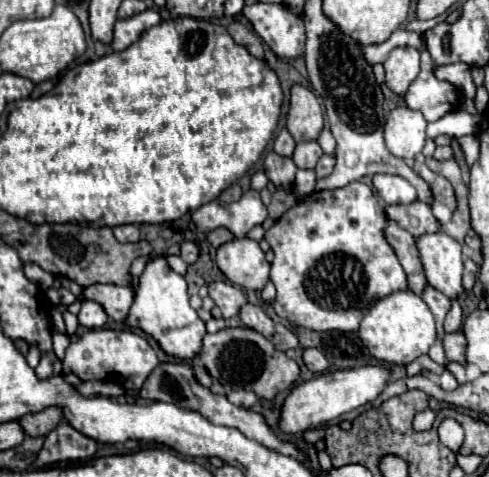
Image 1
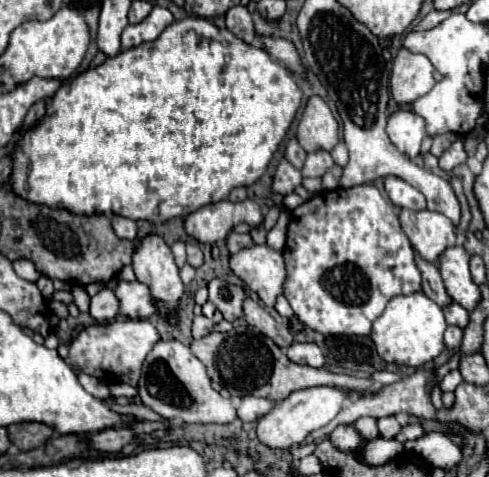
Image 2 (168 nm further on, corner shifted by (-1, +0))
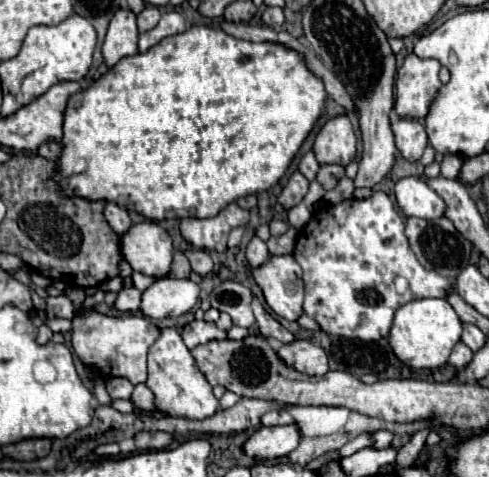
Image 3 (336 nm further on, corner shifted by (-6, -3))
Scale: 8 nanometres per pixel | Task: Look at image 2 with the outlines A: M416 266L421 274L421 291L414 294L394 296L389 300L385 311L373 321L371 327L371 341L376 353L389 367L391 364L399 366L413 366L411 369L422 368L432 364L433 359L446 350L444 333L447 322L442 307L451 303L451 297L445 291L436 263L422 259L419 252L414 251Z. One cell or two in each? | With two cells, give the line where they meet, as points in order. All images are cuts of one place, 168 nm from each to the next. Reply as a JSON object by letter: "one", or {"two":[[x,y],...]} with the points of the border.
{"A":{"two":[[421,291],[431,299],[441,307]]}}

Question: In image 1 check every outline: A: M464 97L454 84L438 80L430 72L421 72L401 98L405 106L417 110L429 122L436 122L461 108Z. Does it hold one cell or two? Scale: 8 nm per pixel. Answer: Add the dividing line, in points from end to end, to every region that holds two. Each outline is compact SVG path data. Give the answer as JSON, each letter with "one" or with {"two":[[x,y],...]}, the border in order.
{"A":"one"}

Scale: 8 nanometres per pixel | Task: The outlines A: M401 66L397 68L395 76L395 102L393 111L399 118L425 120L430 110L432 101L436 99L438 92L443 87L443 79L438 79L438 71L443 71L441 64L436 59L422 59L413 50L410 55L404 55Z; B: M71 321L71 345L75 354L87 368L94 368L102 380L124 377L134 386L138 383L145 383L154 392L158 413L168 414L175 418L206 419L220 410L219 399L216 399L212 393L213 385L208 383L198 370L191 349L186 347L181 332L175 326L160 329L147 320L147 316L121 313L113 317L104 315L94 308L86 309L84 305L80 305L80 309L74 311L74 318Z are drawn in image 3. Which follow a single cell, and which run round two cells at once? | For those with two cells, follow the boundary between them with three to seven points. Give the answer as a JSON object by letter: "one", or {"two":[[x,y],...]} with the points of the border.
{"A":"one","B":{"two":[[160,329],[158,336],[151,343],[146,353],[145,382]]}}

